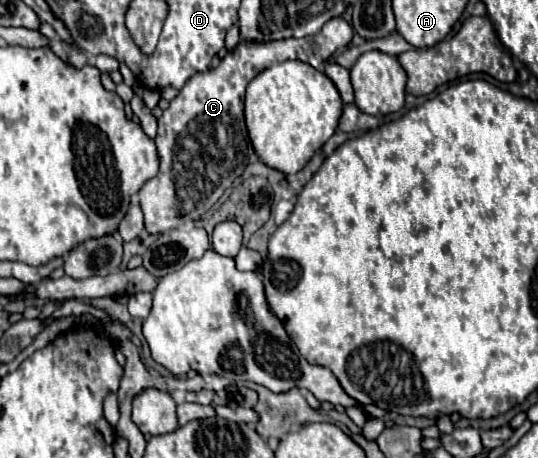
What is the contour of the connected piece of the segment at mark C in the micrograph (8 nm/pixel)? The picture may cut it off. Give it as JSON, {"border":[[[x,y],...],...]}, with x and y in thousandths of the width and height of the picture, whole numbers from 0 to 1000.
{"border":[[[615,39],[615,44],[600,57],[597,70],[586,74],[586,79],[571,79],[558,85],[530,83],[530,87],[511,87],[511,92],[452,92],[452,87],[448,87],[433,109],[426,109],[426,114],[418,118],[418,127],[411,131],[411,140],[407,140],[403,148],[392,148],[392,153],[385,153],[385,157],[377,157],[377,162],[362,162],[362,170],[351,170],[348,183],[333,197],[333,210],[325,210],[325,214],[314,223],[314,236],[310,236],[310,240],[303,245],[303,253],[292,262],[296,284],[292,284],[288,314],[292,314],[292,341],[296,341],[296,376],[292,376],[292,384],[284,384],[281,393],[273,393],[273,397],[262,406],[262,415],[255,419],[258,441],[262,441],[262,459],[266,459],[266,467],[270,467],[270,502],[273,502],[277,511],[303,511],[303,507],[310,507],[314,498],[325,498],[329,485],[348,485],[348,480],[362,480],[362,476],[377,472],[377,467],[414,428],[414,419],[437,397],[437,389],[452,380],[452,371],[455,371],[455,362],[459,362],[459,319],[463,319],[463,293],[459,293],[455,258],[452,258],[452,214],[455,214],[455,192],[459,192],[459,183],[463,183],[481,157],[489,157],[493,148],[500,148],[500,144],[507,144],[507,140],[515,140],[515,135],[526,135],[526,131],[533,131],[533,127],[537,127],[537,131],[556,127],[559,135],[571,135],[571,140],[578,140],[582,148],[593,148],[593,144],[597,144],[600,135],[608,135],[630,105],[641,105],[641,100],[652,92],[652,83],[656,83],[652,57],[649,57],[638,39]]]}

